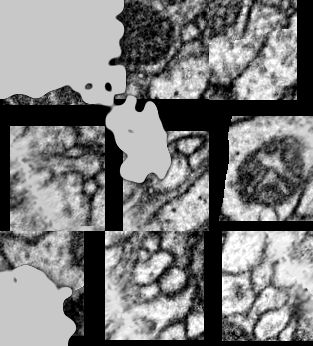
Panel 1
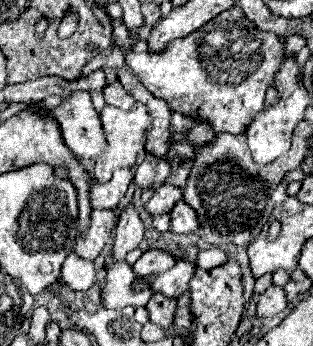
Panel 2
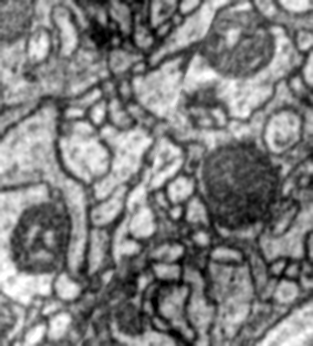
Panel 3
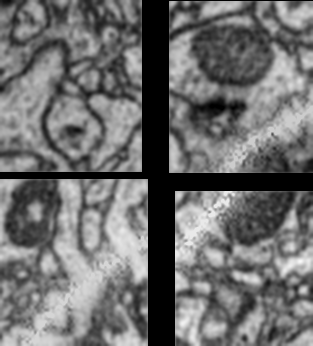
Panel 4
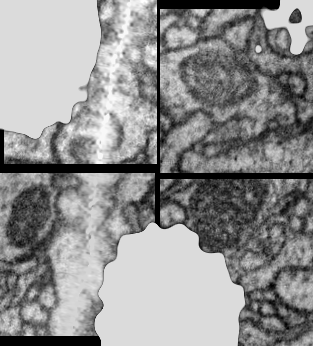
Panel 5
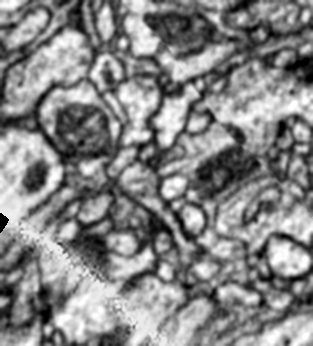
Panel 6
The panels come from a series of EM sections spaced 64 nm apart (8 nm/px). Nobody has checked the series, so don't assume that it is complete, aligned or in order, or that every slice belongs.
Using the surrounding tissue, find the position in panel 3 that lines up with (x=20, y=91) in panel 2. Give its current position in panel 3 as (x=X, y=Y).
(x=16, y=112)

